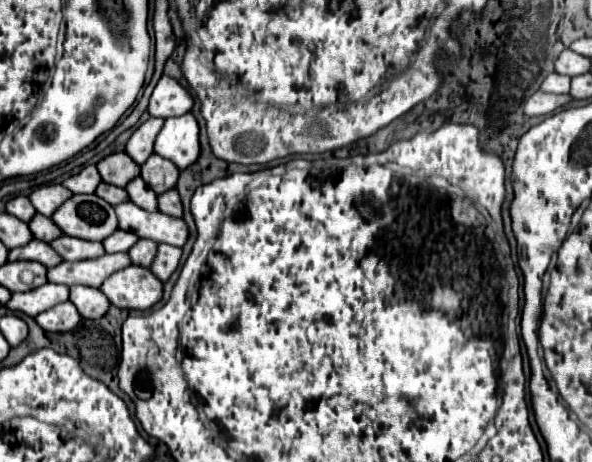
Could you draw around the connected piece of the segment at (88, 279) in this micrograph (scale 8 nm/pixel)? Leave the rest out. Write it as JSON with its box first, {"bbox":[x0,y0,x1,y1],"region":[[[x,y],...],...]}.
{"bbox":[47,254,131,288],"region":[[[105,254],[95,260],[81,260],[81,262],[61,262],[55,268],[47,270],[49,282],[65,284],[65,286],[91,286],[99,288],[103,284],[103,278],[115,274],[117,270],[123,270],[125,266],[131,266],[127,254]]]}

